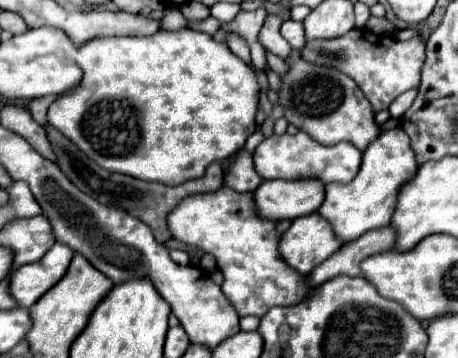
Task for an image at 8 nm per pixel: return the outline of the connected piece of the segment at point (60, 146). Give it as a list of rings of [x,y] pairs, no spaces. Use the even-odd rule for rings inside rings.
[[[51,124],[45,126],[47,138],[51,142],[53,154],[57,156],[57,166],[61,168],[61,172],[85,194],[93,196],[95,200],[107,204],[107,206],[115,206],[115,208],[123,208],[127,212],[131,212],[135,218],[139,218],[141,222],[145,222],[151,230],[157,242],[165,242],[171,238],[165,218],[169,214],[171,208],[175,208],[175,202],[179,202],[185,196],[191,194],[199,194],[199,192],[213,192],[217,188],[223,186],[223,170],[219,162],[213,162],[207,168],[207,174],[203,174],[203,178],[195,178],[191,182],[183,182],[183,186],[163,186],[159,182],[143,182],[125,174],[111,174],[107,170],[103,170],[101,166],[97,166],[95,162],[91,162],[91,158],[87,158],[87,154],[83,154],[69,138],[65,138],[63,134],[59,134],[59,130],[55,130]],[[169,198],[171,198],[171,206],[169,206]]]

